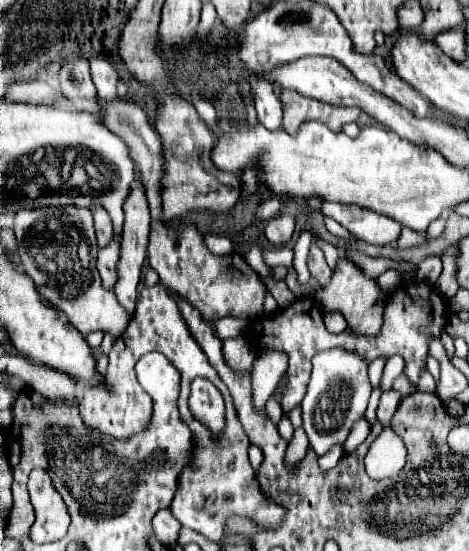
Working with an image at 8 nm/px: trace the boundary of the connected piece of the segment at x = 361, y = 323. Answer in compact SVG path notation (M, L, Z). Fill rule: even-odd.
M344 256L338 260L338 268L332 280L324 286L324 290L316 290L314 300L322 310L340 312L348 322L348 332L356 336L374 336L382 328L382 310L386 306L386 296L382 296L378 284L372 278L366 278L350 260Z

